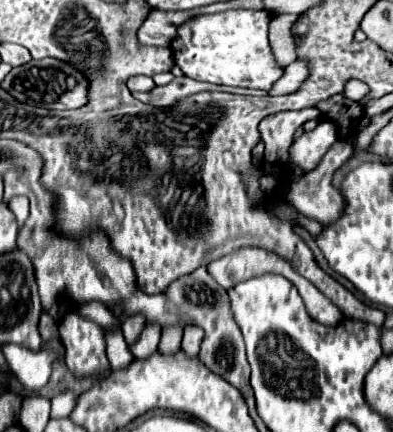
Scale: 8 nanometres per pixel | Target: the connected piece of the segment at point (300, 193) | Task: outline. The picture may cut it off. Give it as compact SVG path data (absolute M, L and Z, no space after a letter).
M337 140L329 151L324 155L323 161L315 167L315 173L305 173L299 177L299 181L291 181L285 197L289 199L289 203L299 209L299 213L303 213L305 217L311 217L311 219L317 219L321 221L323 225L329 225L333 221L337 221L337 217L341 217L341 209L345 207L345 197L343 193L333 187L331 183L331 175L353 155L354 148L351 144Z

